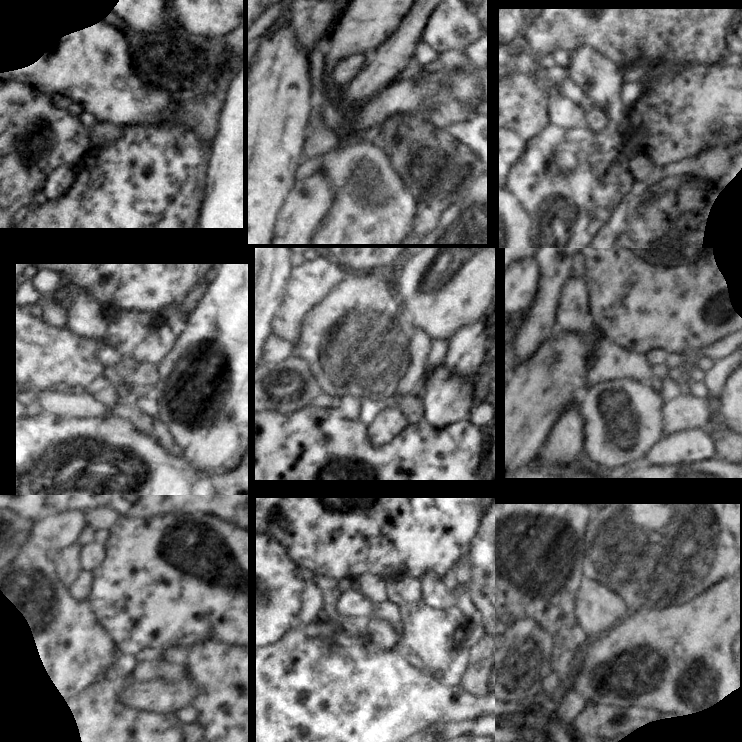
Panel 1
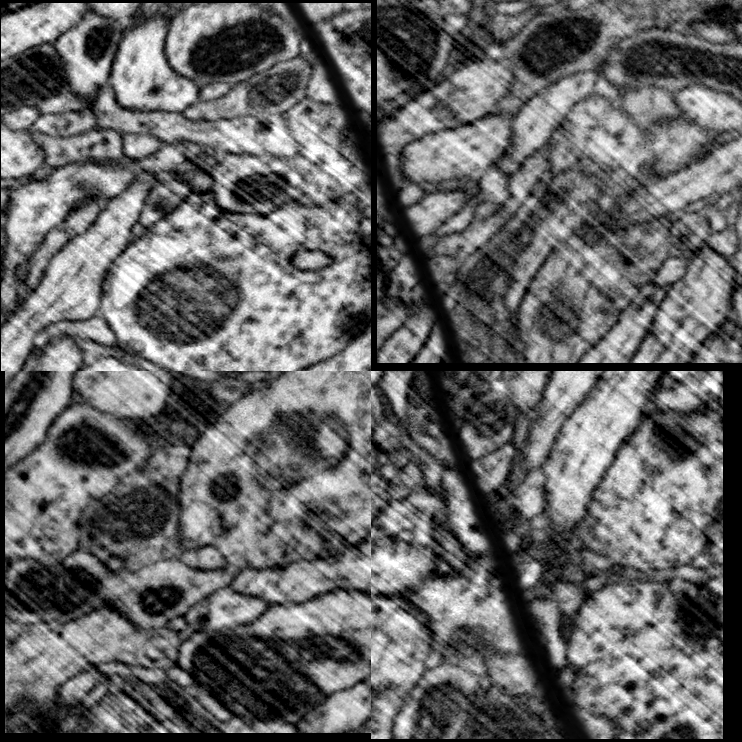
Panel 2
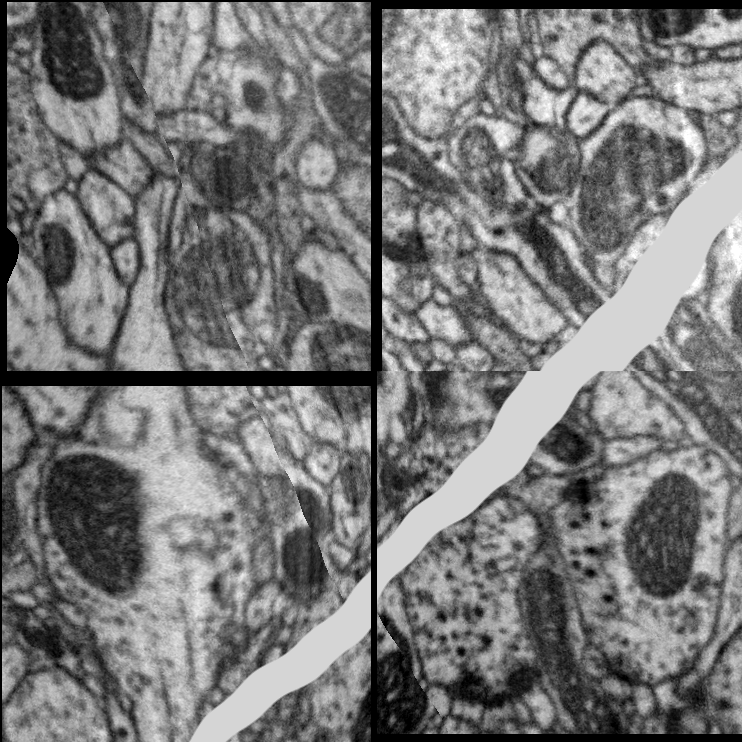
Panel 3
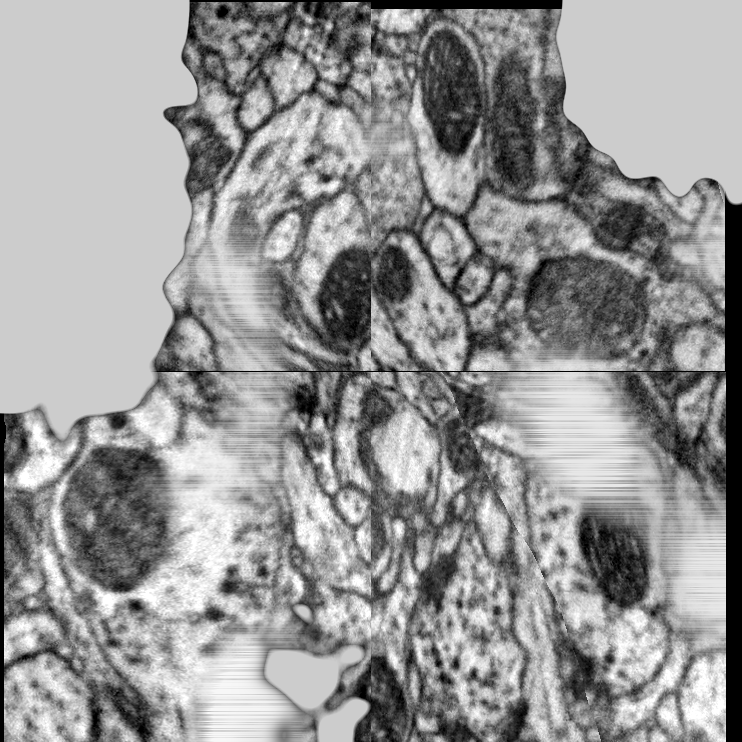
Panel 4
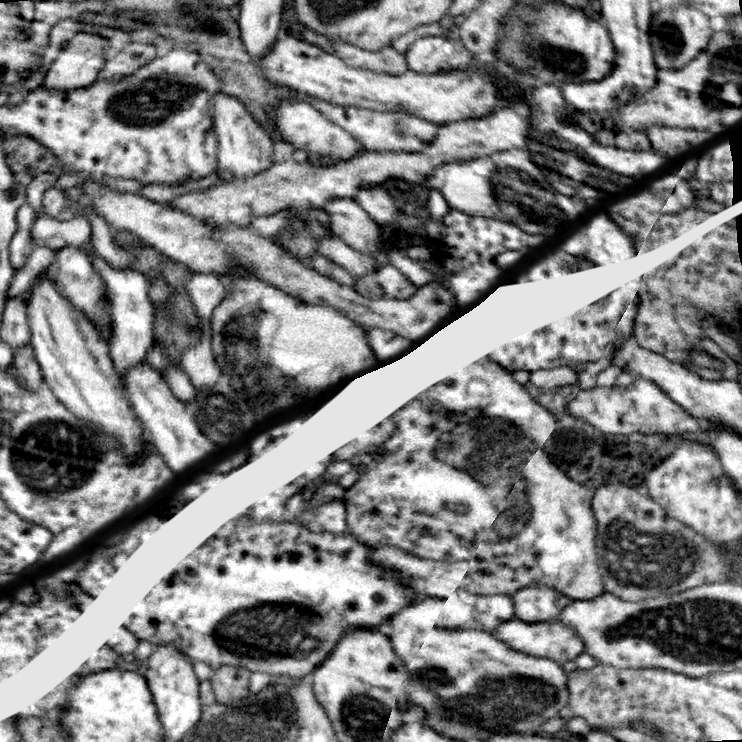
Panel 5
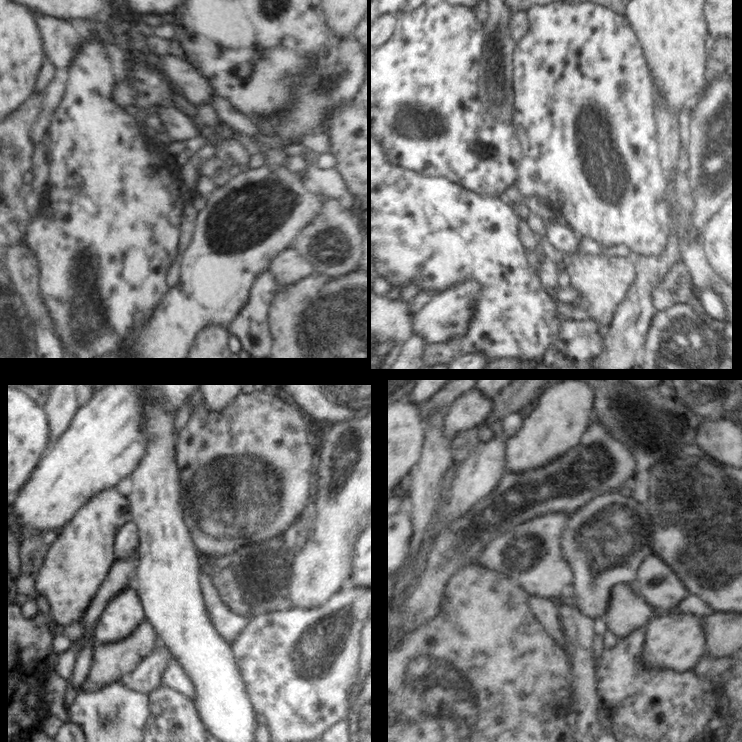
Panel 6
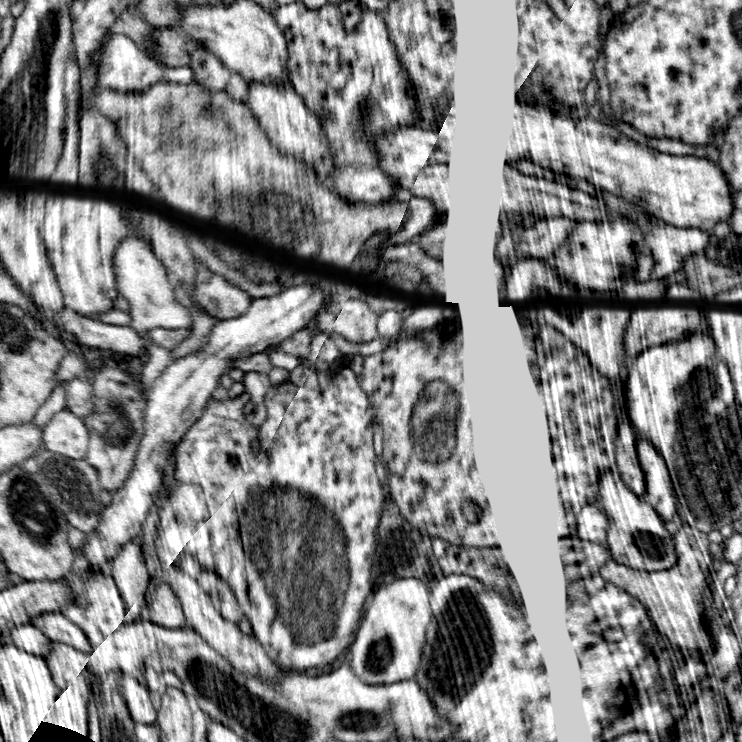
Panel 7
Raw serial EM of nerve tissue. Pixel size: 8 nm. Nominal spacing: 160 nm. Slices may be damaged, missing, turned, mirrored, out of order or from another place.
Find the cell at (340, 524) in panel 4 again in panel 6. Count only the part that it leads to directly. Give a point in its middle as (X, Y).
(210, 350)

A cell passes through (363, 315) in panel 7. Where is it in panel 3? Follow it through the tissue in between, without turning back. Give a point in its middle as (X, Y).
(323, 286)

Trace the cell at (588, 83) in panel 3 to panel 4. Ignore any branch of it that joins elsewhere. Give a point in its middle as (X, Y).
(290, 76)

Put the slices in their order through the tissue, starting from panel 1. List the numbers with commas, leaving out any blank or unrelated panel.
1, 6, 3, 4, 5, 2, 7

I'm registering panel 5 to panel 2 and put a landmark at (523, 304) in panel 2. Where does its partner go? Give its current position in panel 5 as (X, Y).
(210, 294)

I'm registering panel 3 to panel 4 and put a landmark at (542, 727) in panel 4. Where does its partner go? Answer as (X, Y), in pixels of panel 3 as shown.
(556, 674)

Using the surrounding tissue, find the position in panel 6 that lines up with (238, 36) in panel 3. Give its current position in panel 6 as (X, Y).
(295, 722)

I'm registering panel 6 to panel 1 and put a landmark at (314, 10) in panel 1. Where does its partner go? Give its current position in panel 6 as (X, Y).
(48, 529)

